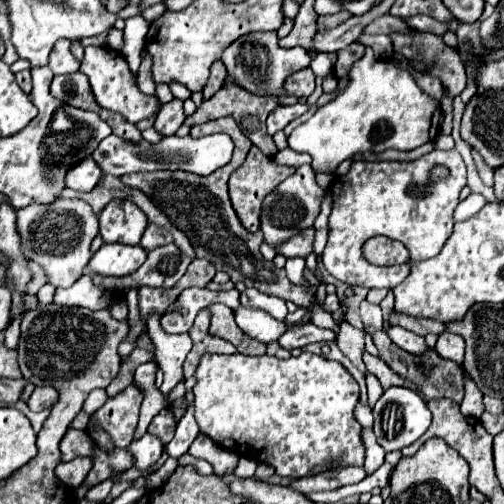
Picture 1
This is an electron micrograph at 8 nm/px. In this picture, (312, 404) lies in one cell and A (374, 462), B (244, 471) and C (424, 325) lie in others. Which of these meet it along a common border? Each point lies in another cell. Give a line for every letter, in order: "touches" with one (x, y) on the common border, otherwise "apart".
A: touches (362, 445)
B: touches (249, 458)
C: apart

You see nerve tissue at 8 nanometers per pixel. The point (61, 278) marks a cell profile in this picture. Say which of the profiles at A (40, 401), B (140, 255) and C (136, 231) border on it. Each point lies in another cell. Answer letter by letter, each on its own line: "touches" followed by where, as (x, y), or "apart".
A: apart
B: touches (87, 263)
C: touches (98, 224)

